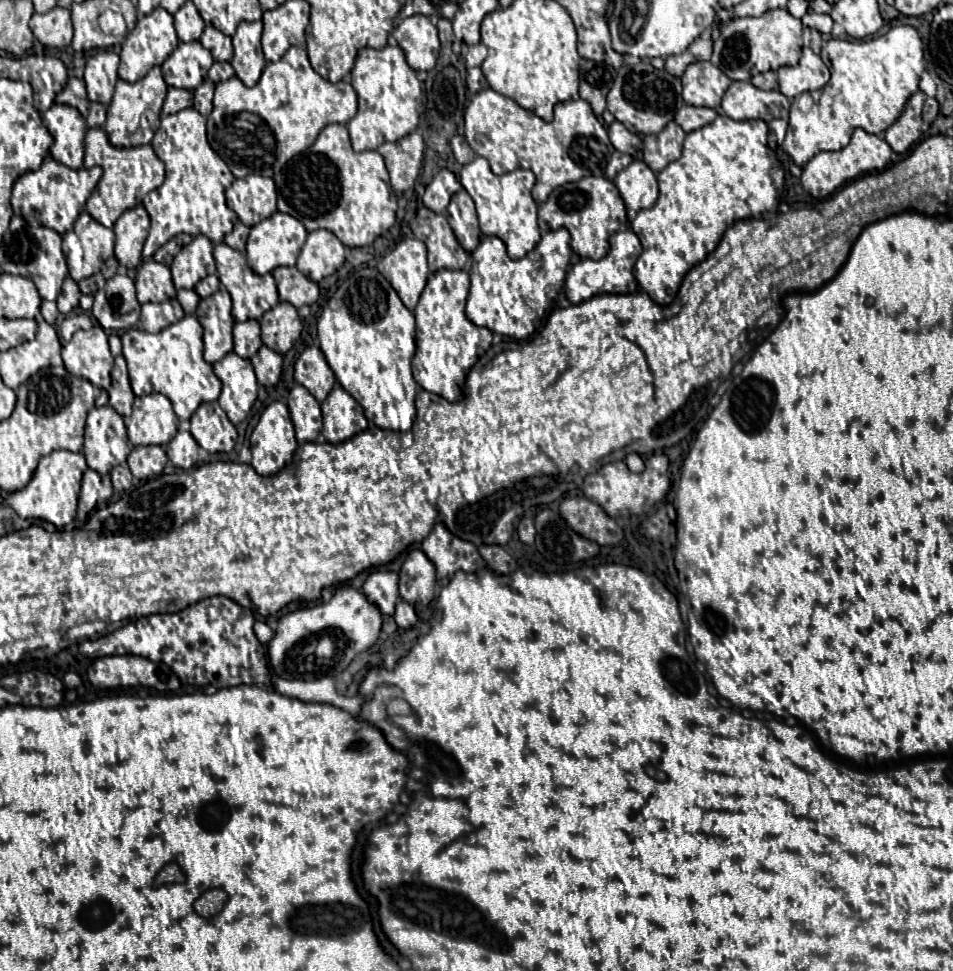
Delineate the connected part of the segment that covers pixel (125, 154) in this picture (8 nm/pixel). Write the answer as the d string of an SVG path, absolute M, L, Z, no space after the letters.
M88 129L84 140L84 167L90 169L94 165L100 165L104 169L102 179L92 193L92 197L86 203L86 211L104 227L114 227L118 217L134 209L136 205L142 203L142 199L160 183L164 183L164 163L156 157L154 149L150 145L140 145L140 147L130 147L130 149L118 149L112 147L104 129Z

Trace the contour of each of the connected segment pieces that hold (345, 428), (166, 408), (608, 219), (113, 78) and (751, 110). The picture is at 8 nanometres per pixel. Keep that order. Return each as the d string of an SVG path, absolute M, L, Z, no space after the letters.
M336 387L320 403L322 407L322 435L328 443L340 443L366 429L368 421L362 407L342 389Z
M150 393L134 399L132 415L126 419L128 439L134 447L166 445L178 433L178 419L172 403L160 395Z
M584 177L576 183L568 183L552 191L548 201L538 205L538 225L542 231L568 229L570 231L570 247L582 259L602 259L608 253L608 239L612 233L624 227L626 207L616 191L614 183L604 177Z
M102 51L92 55L84 67L84 83L90 101L108 105L114 95L114 85L118 81L120 57L112 51Z
M732 81L722 97L722 111L730 119L788 119L790 99L780 91L762 91L748 81Z

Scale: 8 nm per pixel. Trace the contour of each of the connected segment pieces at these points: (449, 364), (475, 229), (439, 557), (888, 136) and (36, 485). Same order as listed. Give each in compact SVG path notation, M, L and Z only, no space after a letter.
M440 269L430 275L426 289L414 309L416 317L416 355L412 359L412 373L416 383L448 401L460 399L466 373L484 355L492 343L492 331L476 327L464 313L470 277L466 271Z
M460 189L456 195L452 195L450 205L444 211L444 217L448 219L456 239L460 241L464 251L472 253L480 243L480 227L478 227L474 201L464 189Z
M436 523L422 541L422 551L436 565L436 581L440 587L448 585L456 571L478 571L486 567L476 545L454 537L442 523Z
M918 91L906 103L906 109L900 115L900 119L886 129L884 139L888 141L892 151L906 153L922 139L922 135L924 135L924 103L926 103L926 95L922 91Z
M52 451L50 455L42 457L38 463L38 469L34 471L30 483L6 497L6 505L10 505L22 519L44 519L54 523L58 529L64 529L70 525L76 517L76 503L80 493L80 481L86 471L86 461L82 453L70 453L70 451Z

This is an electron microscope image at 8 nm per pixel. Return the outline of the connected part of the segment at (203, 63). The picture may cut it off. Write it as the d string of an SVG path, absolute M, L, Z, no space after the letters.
M198 41L180 43L176 51L172 51L172 55L162 63L162 75L170 87L194 91L204 81L212 63L214 59L210 51Z

